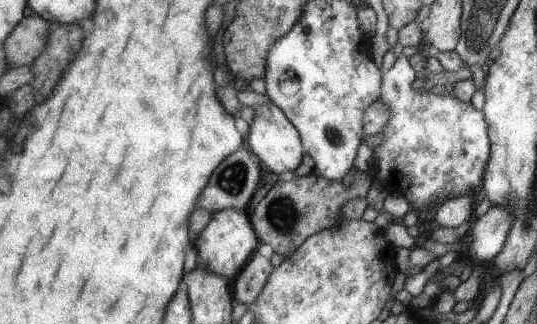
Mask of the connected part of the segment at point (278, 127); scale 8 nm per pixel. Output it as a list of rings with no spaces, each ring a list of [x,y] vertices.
[[[259,103],[253,106],[255,115],[253,122],[247,130],[246,146],[248,149],[261,161],[261,164],[265,164],[271,172],[279,174],[281,172],[287,172],[287,170],[294,171],[301,160],[303,160],[303,147],[301,141],[303,138],[299,138],[300,133],[295,125],[285,116],[285,113],[279,106],[269,103]]]

